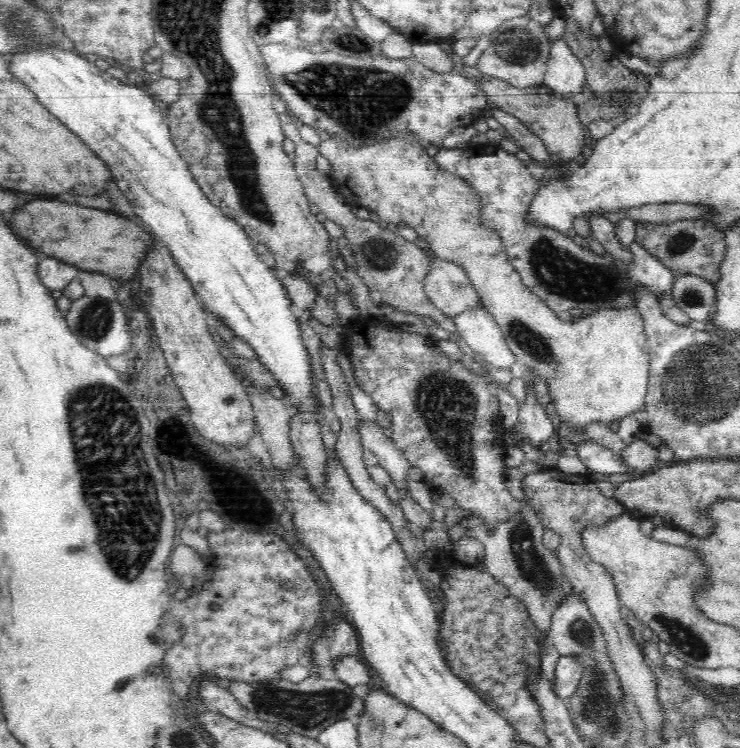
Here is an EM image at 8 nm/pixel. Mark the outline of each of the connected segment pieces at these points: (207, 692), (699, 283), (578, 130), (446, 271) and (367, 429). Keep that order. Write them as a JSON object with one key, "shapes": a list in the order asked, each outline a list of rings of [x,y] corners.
{"shapes":[[[[205,679],[201,681],[201,693],[203,706],[213,713],[222,714],[240,724],[257,729],[266,728],[266,723],[259,718],[252,716],[251,712],[238,702],[238,699],[223,685],[218,685]]],[[[696,276],[675,277],[673,302],[691,320],[708,323],[715,311],[715,286]]],[[[491,78],[481,84],[486,94],[487,103],[496,105],[498,109],[516,117],[525,124],[546,145],[547,151],[556,154],[562,160],[576,158],[585,145],[586,132],[584,125],[577,119],[577,108],[573,98],[557,98],[557,96],[540,83],[529,88],[517,88],[499,78]]],[[[434,257],[425,281],[425,294],[448,319],[454,321],[466,310],[476,309],[481,299],[462,265]]],[[[368,422],[362,424],[359,431],[359,434],[362,434],[362,446],[376,455],[379,465],[388,472],[392,484],[396,486],[402,499],[409,494],[406,478],[408,478],[411,464],[406,455],[396,446],[396,443],[393,440],[388,440],[388,437],[382,432],[383,428],[378,428],[378,425],[374,426]]]]}

